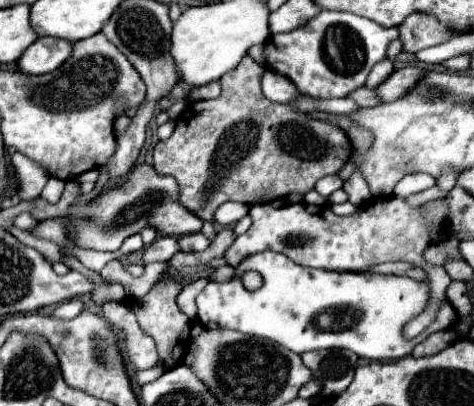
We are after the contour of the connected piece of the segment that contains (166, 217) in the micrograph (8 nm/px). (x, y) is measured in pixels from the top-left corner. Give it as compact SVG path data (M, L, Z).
M136 164L126 176L124 184L106 190L92 202L78 204L80 194L80 186L72 180L66 184L62 200L58 204L48 204L41 197L33 199L35 206L32 216L40 222L48 218L68 220L68 224L74 228L74 244L98 252L116 252L128 236L138 234L148 226L158 232L164 232L166 236L184 236L202 230L202 220L180 204L178 182L172 176L156 174L154 168L148 164Z

